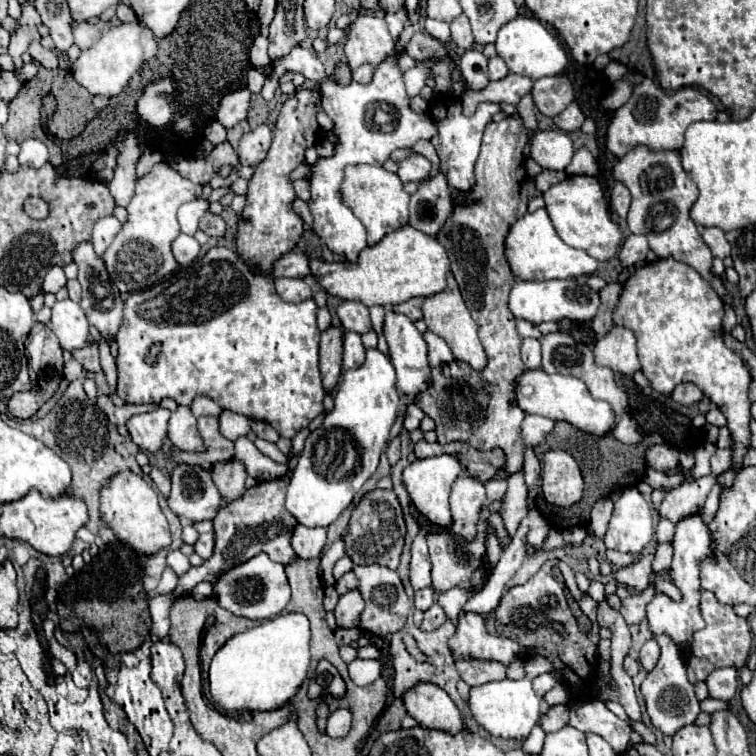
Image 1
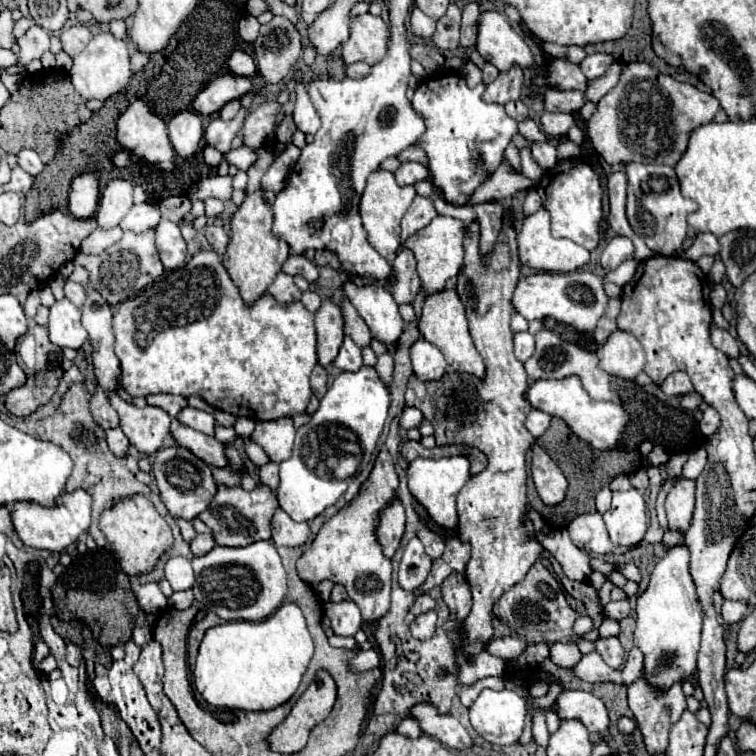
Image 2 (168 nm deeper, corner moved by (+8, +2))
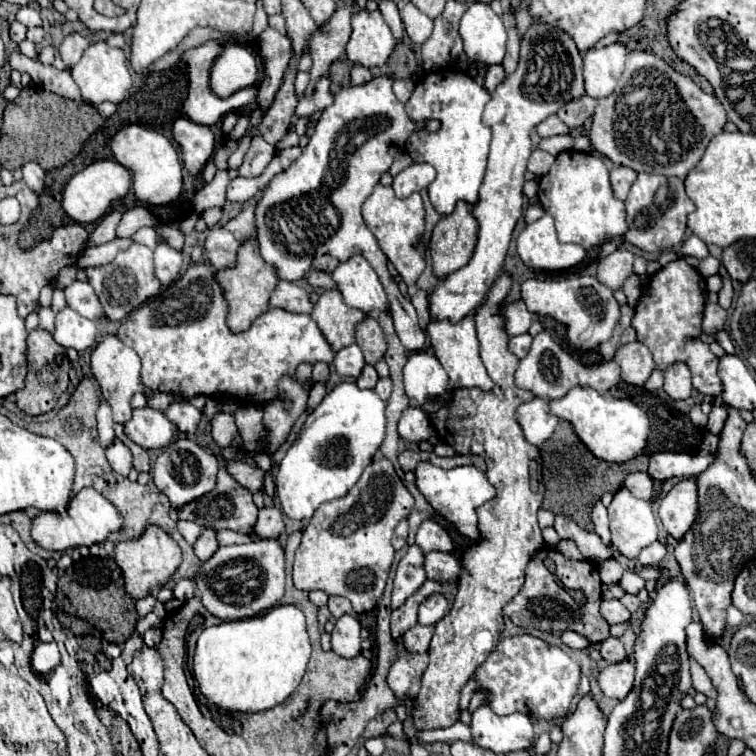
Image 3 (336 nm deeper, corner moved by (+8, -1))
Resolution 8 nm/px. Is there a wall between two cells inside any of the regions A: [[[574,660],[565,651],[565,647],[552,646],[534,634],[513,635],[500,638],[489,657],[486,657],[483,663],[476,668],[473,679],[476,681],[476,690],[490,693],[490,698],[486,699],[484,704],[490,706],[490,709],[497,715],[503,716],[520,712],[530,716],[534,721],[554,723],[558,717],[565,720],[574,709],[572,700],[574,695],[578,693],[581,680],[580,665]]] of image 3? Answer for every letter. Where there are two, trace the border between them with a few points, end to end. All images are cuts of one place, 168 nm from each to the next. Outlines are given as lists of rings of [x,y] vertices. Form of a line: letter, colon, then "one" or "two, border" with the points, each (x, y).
A: one

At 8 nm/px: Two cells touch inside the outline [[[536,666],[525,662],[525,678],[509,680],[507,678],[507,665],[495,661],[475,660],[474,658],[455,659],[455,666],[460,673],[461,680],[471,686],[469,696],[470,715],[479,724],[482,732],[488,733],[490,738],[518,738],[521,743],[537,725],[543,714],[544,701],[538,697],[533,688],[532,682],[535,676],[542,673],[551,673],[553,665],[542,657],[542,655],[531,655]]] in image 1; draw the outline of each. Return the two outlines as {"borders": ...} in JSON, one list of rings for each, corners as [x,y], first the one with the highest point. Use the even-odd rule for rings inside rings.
{"borders":[[[[531,655],[536,666],[532,666],[528,661],[525,662],[525,678],[518,680],[505,680],[487,682],[483,686],[471,687],[469,696],[470,715],[479,724],[482,732],[488,733],[490,738],[518,738],[521,743],[530,734],[531,730],[537,725],[543,714],[544,701],[538,697],[533,688],[532,682],[535,676],[542,673],[551,673],[553,665],[551,662],[542,657],[542,655]]],[[[470,657],[455,659],[455,666],[460,673],[461,680],[471,687],[505,680],[507,677],[507,665],[501,664],[501,662],[475,660]]]]}

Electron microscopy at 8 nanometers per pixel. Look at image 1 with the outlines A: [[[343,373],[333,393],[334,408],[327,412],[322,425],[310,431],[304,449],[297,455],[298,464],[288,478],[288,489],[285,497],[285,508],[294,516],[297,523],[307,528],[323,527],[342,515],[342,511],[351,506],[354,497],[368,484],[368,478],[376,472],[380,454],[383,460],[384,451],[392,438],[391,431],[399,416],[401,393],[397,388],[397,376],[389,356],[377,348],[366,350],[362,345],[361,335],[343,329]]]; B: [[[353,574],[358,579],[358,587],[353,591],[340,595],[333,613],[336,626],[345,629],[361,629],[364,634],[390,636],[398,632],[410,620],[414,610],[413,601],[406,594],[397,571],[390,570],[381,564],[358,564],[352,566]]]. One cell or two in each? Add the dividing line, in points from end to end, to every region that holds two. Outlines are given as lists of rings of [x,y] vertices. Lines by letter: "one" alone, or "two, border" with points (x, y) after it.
A: two, border (367, 350), (360, 366), (343, 371)
B: two, border (357, 588), (364, 602), (364, 608), (360, 614), (360, 627)

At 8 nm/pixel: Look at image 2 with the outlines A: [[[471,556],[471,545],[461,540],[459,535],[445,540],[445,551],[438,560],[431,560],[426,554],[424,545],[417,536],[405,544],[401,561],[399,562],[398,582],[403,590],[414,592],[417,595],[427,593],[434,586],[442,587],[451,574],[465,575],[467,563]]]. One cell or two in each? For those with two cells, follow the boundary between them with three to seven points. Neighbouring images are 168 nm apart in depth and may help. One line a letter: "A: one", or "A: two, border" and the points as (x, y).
A: two, border (433, 561), (427, 577), (413, 591)

